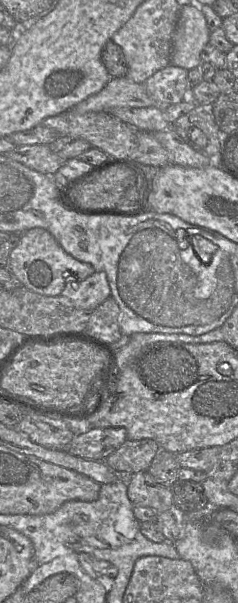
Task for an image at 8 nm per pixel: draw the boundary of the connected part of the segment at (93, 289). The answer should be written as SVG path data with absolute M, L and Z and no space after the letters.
M95 271L81 282L67 282L60 294L73 307L93 311L111 296L104 271Z

